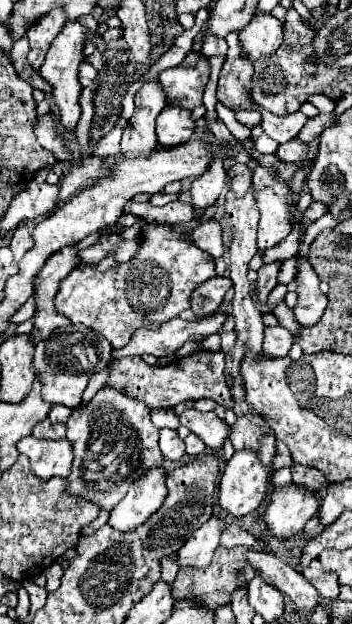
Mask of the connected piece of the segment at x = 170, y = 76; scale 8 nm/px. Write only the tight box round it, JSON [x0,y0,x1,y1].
[164,19,210,110]

